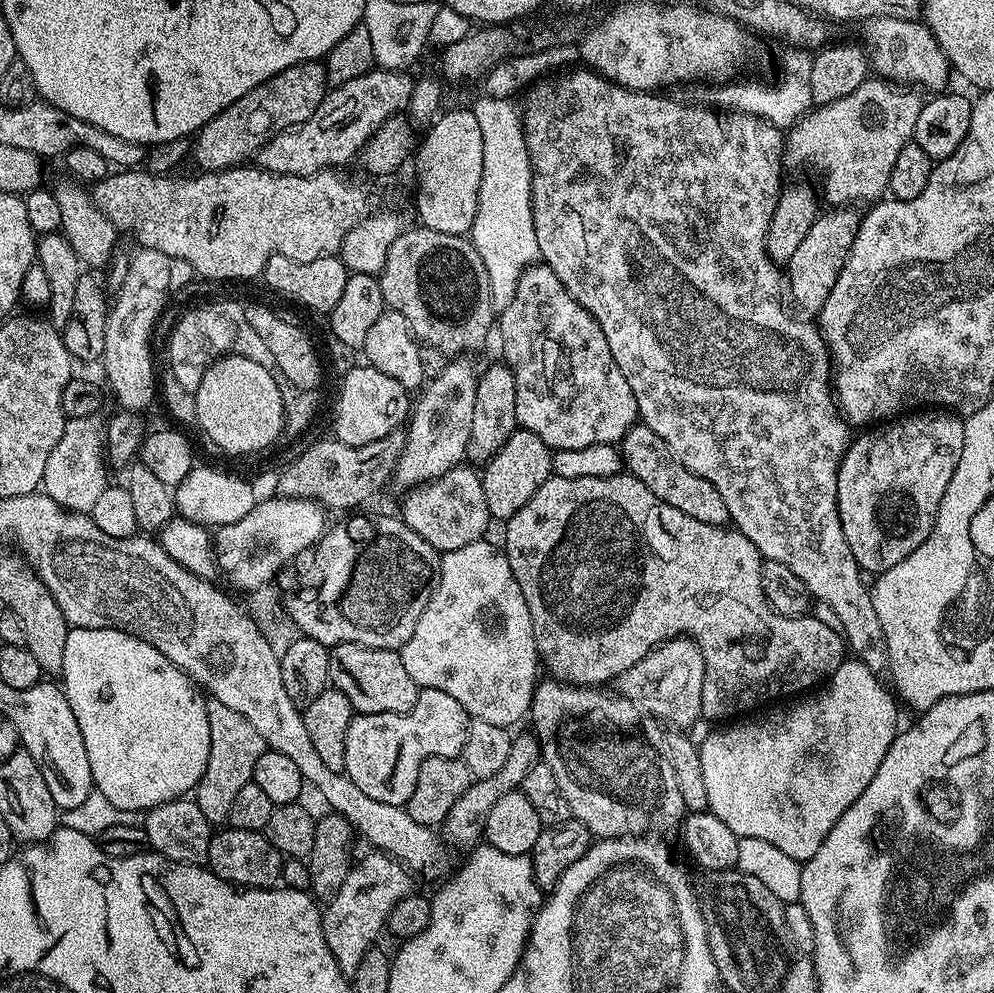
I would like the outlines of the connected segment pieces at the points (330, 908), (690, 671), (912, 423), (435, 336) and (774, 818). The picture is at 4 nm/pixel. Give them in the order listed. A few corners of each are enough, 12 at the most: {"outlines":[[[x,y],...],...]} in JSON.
{"outlines":[[[368,850],[323,905],[326,946],[345,976],[413,895],[413,873]],[[667,640],[617,676],[615,691],[680,730],[702,716],[706,666]],[[920,410],[869,427],[838,470],[865,573],[926,542],[964,420]],[[423,226],[390,246],[384,303],[421,345],[472,354],[494,328],[471,239]],[[845,658],[698,747],[707,811],[801,862],[870,786],[898,700]]]}

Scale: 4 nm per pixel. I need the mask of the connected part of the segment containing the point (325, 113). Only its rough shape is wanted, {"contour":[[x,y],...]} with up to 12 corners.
{"contour":[[377,67],[333,87],[306,122],[256,153],[312,176],[359,157],[403,113],[413,77]]}

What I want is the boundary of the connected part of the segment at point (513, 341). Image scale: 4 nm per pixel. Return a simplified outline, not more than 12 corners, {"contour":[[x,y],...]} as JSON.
{"contour":[[536,262],[499,309],[516,423],[619,445],[634,390],[602,326]]}

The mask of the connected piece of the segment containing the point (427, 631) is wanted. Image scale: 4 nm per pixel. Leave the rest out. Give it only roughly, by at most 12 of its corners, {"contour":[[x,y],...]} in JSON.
{"contour":[[487,539],[440,557],[399,649],[417,689],[508,728],[538,683],[530,610]]}

